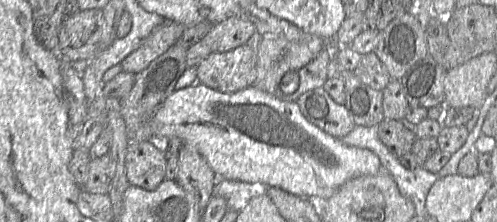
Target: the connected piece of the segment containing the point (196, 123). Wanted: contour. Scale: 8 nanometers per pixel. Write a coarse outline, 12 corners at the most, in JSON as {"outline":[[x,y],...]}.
{"outline":[[251,85],[175,90],[152,141],[218,178],[328,200],[368,149]]}

